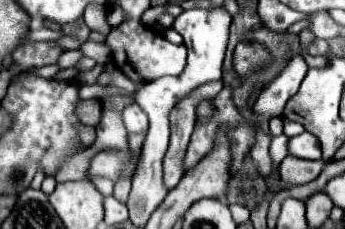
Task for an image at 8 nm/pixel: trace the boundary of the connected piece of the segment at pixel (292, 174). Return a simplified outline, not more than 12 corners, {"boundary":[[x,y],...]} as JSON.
{"boundary":[[289,155],[279,165],[281,181],[305,185],[325,167],[323,159],[307,161]]}

